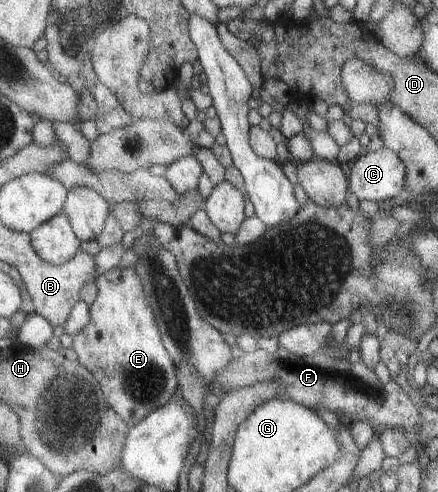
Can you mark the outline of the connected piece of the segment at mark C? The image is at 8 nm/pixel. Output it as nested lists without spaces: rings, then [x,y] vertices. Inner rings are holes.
[[[387,146],[374,152],[365,151],[359,159],[351,164],[349,176],[349,191],[354,193],[359,200],[382,202],[393,199],[404,193],[406,185],[406,167],[403,167],[399,155]]]

